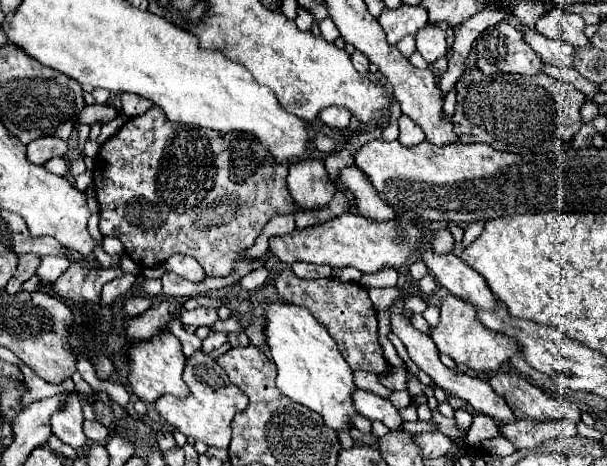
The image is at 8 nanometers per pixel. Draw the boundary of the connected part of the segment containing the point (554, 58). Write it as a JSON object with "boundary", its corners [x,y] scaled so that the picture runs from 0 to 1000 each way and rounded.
{"boundary":[[[862,62],[862,79],[868,97],[891,122],[891,131],[908,135],[908,139],[928,139],[928,144],[944,139],[947,105],[937,92],[888,75],[881,62]]]}

